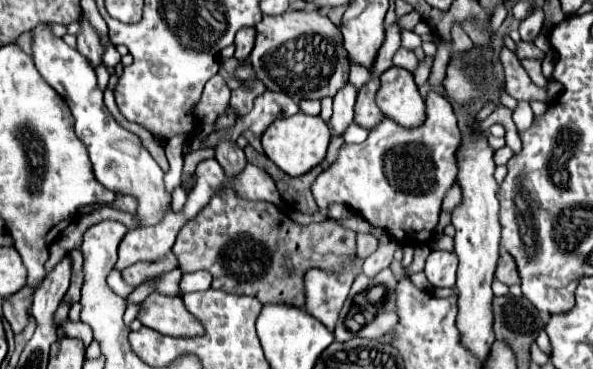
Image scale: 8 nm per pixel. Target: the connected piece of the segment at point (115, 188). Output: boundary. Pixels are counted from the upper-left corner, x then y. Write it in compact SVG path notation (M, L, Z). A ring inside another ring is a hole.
M39 23L31 31L31 53L41 77L67 101L75 117L75 133L89 151L95 179L115 195L131 195L137 199L135 219L139 227L157 225L171 209L171 193L165 191L163 171L141 145L141 139L113 119L103 103L103 91L97 87L97 77L89 61L61 37L55 37L49 23Z

